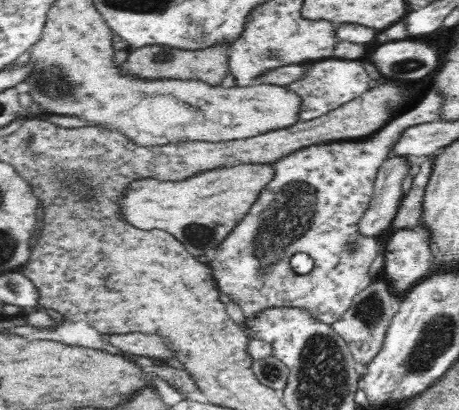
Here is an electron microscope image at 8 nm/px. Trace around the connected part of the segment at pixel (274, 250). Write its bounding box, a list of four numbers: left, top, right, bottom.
[209,87,442,326]

